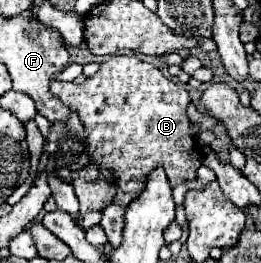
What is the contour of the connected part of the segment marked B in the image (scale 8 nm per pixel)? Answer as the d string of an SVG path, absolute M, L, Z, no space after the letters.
M115 55L107 63L101 65L101 69L89 77L83 85L67 83L53 79L51 81L51 95L55 95L59 101L63 101L73 113L79 115L83 121L85 133L87 133L87 155L89 165L99 165L99 177L107 179L111 185L115 185L117 193L111 205L103 209L101 227L109 237L109 243L117 247L121 243L121 225L123 225L123 213L139 193L143 193L149 173L157 167L163 167L171 187L177 187L185 181L197 179L197 169L203 165L203 149L195 135L191 135L191 121L187 117L187 107L191 103L189 91L183 89L183 85L177 85L169 81L159 67L153 63L141 61L135 55Z

